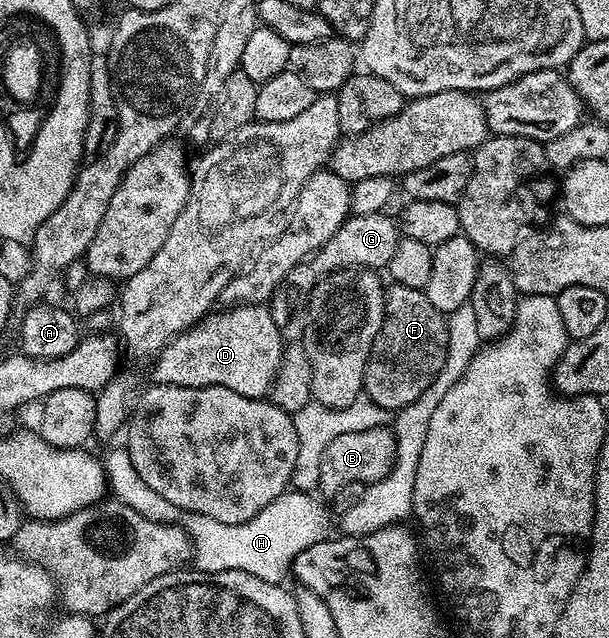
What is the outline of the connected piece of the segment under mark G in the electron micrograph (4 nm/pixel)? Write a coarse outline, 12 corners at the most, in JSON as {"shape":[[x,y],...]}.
{"shape":[[351,214],[285,286],[313,292],[339,269],[385,268],[400,223]]}

